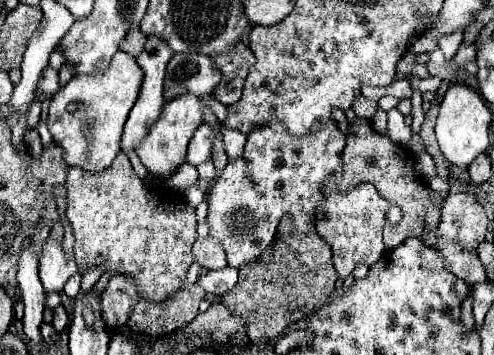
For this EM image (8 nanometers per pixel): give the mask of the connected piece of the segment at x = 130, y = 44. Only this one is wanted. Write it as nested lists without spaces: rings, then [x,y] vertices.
[[[132,28],[132,30],[124,36],[124,40],[122,40],[122,44],[120,44],[120,50],[136,58],[136,56],[144,50],[144,42],[146,42],[146,34],[142,34],[140,28]]]

